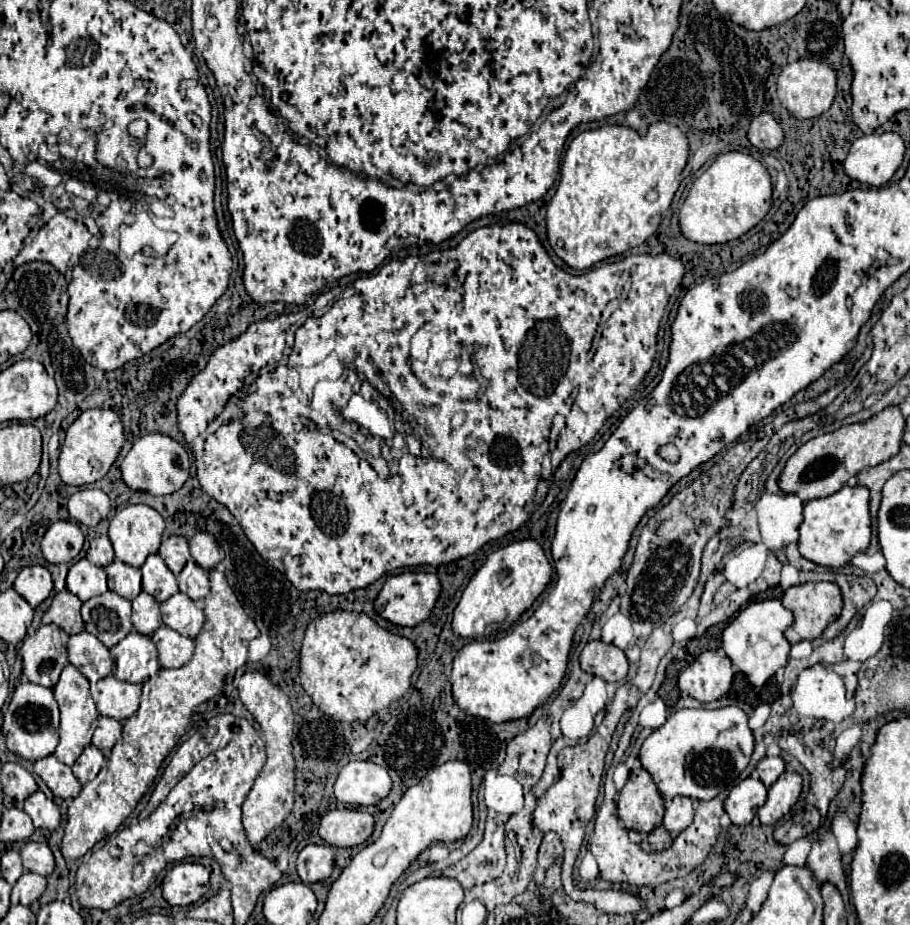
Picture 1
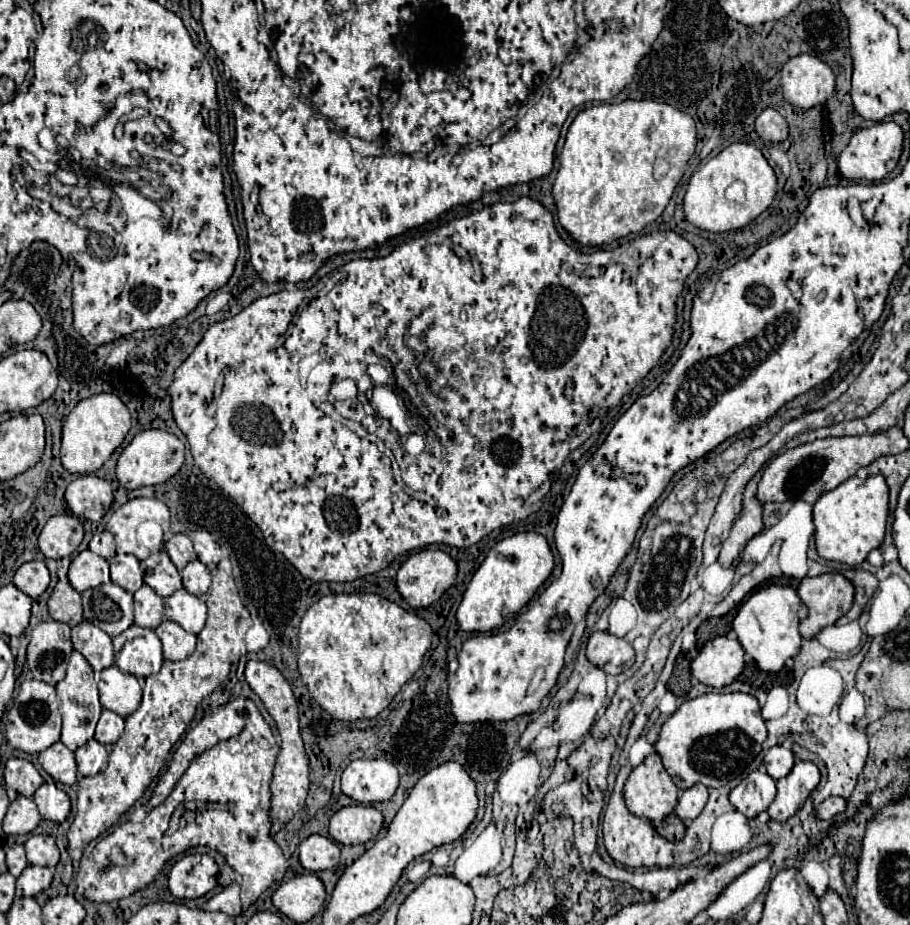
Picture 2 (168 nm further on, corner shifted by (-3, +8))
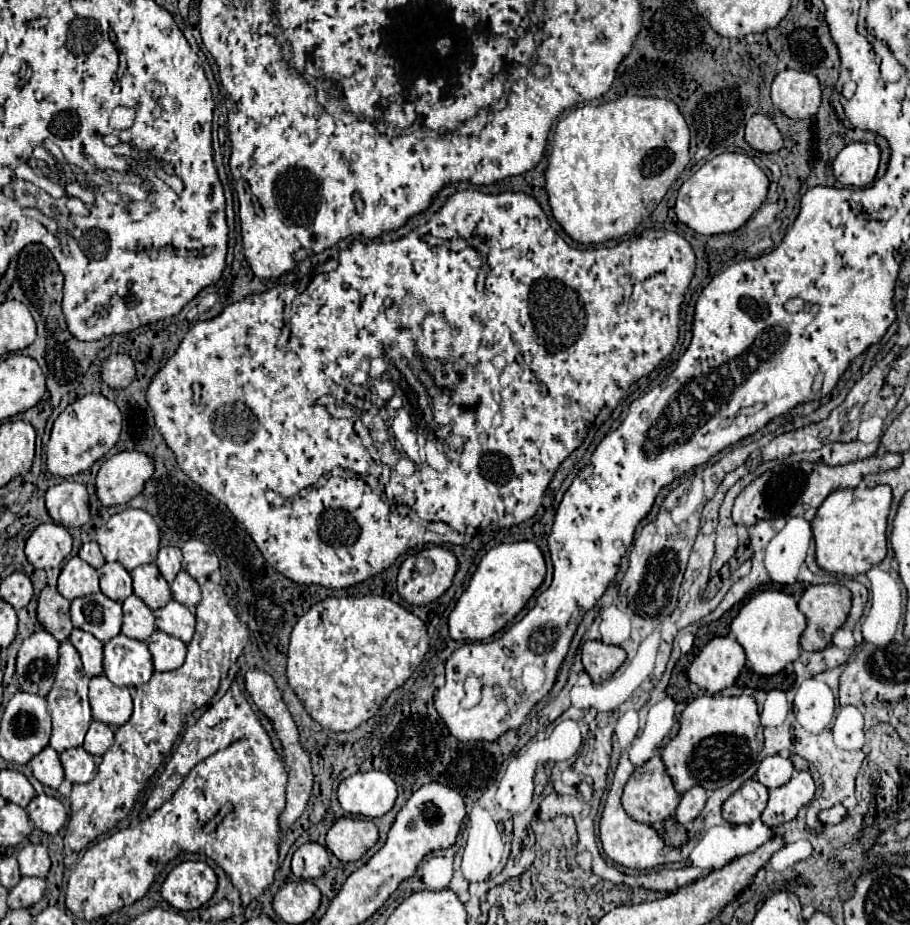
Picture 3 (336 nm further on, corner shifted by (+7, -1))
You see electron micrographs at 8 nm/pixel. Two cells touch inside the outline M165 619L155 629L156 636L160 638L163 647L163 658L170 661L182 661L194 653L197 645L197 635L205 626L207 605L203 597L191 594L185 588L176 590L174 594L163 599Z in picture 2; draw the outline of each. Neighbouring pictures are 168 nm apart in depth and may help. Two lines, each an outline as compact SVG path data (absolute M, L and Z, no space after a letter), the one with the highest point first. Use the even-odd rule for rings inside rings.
M185 588L163 599L165 619L176 622L186 630L198 635L205 626L207 605L203 597L191 594Z
M164 619L155 629L163 647L163 658L170 661L182 661L194 653L197 645L197 635L186 632L182 626Z

